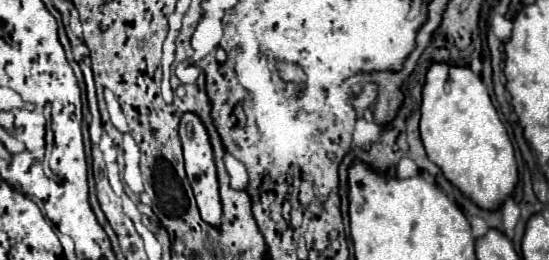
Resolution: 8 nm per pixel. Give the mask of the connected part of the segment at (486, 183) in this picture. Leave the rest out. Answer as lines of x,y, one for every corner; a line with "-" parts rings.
432,62
422,90
420,138
428,158
480,208
494,210
512,194
518,180
512,142
484,82
468,66

